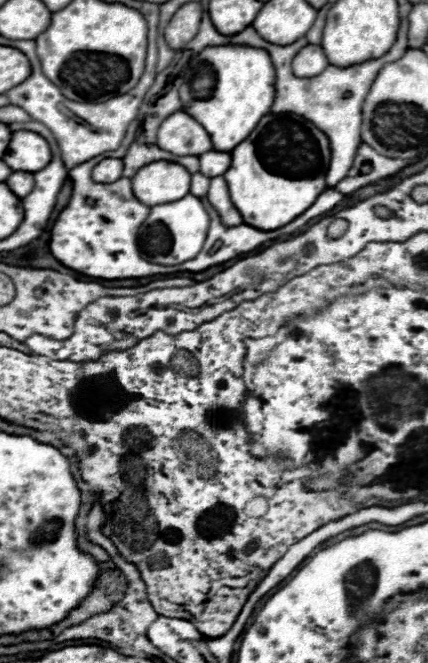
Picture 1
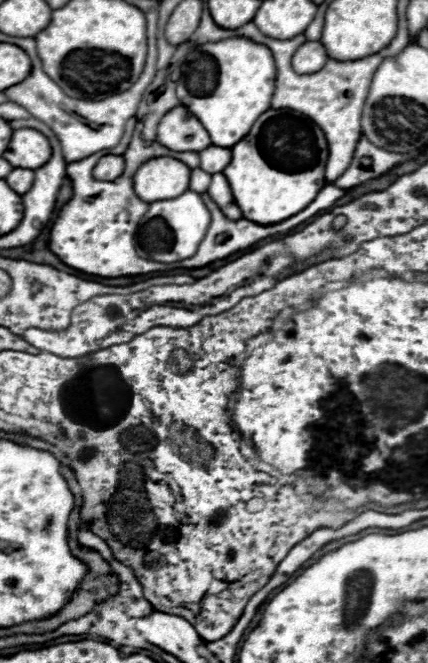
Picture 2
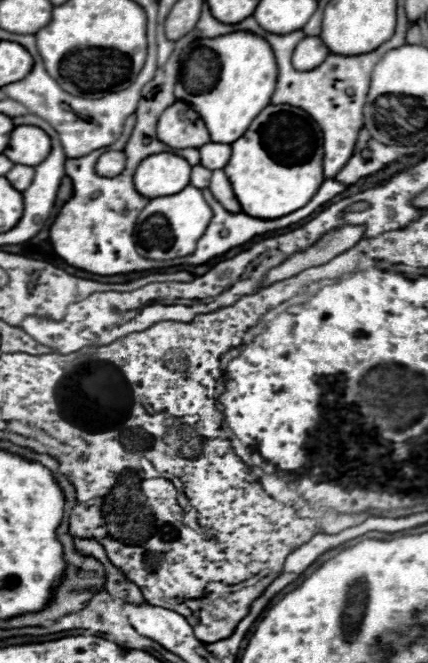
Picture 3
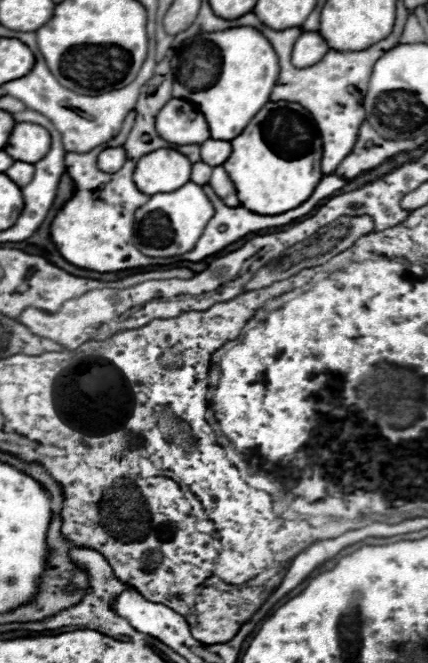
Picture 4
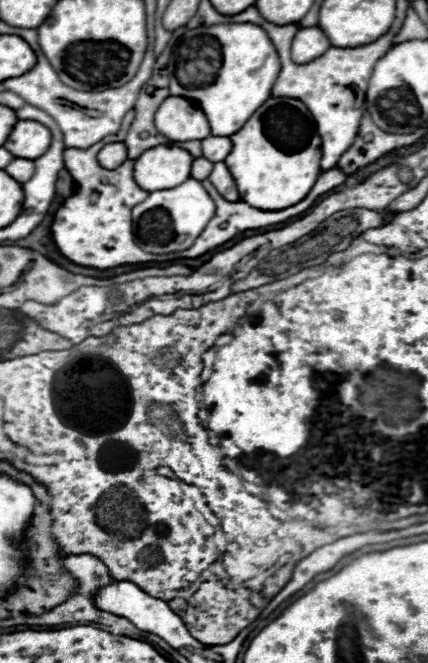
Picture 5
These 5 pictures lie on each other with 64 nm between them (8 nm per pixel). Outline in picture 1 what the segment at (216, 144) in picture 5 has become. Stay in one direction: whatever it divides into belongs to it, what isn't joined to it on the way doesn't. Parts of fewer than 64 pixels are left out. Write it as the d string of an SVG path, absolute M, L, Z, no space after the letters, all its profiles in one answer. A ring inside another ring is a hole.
M210 150L210 154L200 154L200 172L208 178L222 176L230 168L230 154Z

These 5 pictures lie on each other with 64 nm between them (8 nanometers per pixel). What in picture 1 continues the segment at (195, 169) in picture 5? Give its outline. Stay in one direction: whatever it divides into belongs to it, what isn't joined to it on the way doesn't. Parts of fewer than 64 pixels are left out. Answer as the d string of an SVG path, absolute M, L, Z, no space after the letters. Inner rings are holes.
M200 172L192 174L190 192L192 192L194 196L206 196L206 192L208 192L208 186L210 186L210 178L206 178L206 176L204 176L204 174L200 174Z

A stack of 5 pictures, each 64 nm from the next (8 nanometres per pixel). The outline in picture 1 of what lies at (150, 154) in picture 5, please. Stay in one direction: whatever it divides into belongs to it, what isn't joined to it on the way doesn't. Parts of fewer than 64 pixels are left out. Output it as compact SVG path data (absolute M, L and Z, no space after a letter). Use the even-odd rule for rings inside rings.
M152 162L136 172L132 192L146 206L174 202L190 192L190 172L176 162Z

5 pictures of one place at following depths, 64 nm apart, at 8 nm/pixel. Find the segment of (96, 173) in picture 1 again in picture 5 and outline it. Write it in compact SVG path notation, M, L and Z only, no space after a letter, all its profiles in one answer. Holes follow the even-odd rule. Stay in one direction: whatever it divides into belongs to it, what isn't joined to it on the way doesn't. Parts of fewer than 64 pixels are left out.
M124 142L106 144L106 146L98 152L98 162L100 162L100 166L104 166L104 168L108 168L108 170L118 168L124 160L126 160L126 144L124 144Z

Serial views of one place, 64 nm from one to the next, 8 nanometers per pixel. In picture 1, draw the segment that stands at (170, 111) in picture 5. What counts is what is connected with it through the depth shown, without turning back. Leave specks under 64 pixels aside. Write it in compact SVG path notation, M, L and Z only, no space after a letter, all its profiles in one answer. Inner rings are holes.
M184 110L170 114L158 128L156 144L176 156L200 156L212 150L206 130Z

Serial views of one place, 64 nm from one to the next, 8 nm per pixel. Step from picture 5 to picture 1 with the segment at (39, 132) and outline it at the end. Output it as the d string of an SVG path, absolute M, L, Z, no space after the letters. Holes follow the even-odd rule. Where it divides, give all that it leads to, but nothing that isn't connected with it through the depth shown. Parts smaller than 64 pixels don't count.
M18 130L12 134L10 146L6 150L6 158L2 158L12 170L38 172L50 162L50 146L48 142L30 130Z

